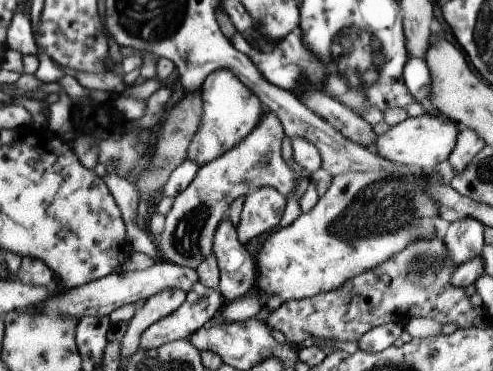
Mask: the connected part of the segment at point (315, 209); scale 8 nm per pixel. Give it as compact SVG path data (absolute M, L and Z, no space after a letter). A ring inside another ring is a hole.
M395 165L392 172L387 169L373 172L346 172L333 176L331 184L316 204L278 231L270 233L261 245L256 259L253 259L237 238L235 227L226 216L214 228L211 253L215 255L219 269L217 291L222 299L233 302L251 292L261 293L264 299L276 295L281 302L309 298L317 293L336 289L341 283L356 274L376 270L378 265L397 254L405 245L418 238L434 236L434 219L437 205L427 193L425 173L418 168Z

